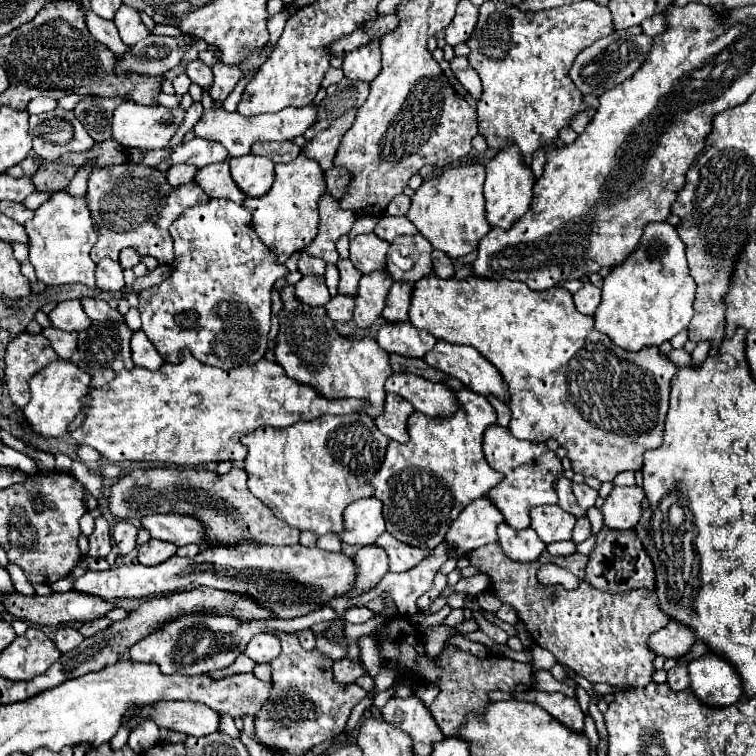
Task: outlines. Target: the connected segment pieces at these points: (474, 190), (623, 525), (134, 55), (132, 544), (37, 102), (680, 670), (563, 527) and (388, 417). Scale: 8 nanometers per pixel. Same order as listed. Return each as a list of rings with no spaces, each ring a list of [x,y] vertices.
[[[460,165],[444,171],[438,177],[426,179],[410,197],[410,209],[406,217],[414,227],[432,243],[434,249],[444,251],[448,257],[468,255],[478,247],[478,241],[490,231],[484,209],[484,167],[482,165]]]
[[[614,487],[600,507],[604,517],[604,527],[608,529],[634,529],[640,513],[644,491],[642,487]]]
[[[148,35],[140,43],[136,43],[130,51],[130,55],[120,57],[116,71],[136,71],[136,73],[148,73],[148,75],[164,75],[168,69],[176,67],[184,53],[196,43],[190,35],[178,35],[178,37],[158,37]]]
[[[118,521],[112,531],[112,539],[122,551],[122,555],[128,555],[136,549],[136,537],[138,537],[138,527],[128,523],[128,521]]]
[[[38,97],[38,99],[32,99],[28,103],[28,113],[30,115],[36,115],[36,113],[46,113],[46,111],[52,111],[56,109],[56,101],[50,99],[50,97]]]
[[[676,665],[674,669],[668,671],[668,679],[666,679],[668,687],[672,691],[682,691],[690,685],[690,677],[686,675],[686,665]]]
[[[558,505],[534,507],[530,517],[534,531],[546,545],[554,541],[568,541],[572,537],[576,519],[570,513],[562,511]]]
[[[388,395],[384,415],[378,417],[374,423],[390,439],[394,439],[398,443],[406,443],[410,439],[408,417],[410,417],[412,411],[414,411],[414,407],[406,399],[396,397],[396,395]]]

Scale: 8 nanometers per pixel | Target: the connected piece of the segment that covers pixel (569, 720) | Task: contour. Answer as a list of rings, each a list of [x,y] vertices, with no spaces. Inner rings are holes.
[[[534,689],[528,693],[513,693],[513,697],[516,700],[534,701],[568,729],[580,733],[584,731],[584,713],[574,697],[566,697],[562,693],[540,693]]]

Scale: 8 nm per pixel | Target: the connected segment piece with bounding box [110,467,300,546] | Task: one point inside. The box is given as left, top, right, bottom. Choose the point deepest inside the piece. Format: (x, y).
(230, 510)

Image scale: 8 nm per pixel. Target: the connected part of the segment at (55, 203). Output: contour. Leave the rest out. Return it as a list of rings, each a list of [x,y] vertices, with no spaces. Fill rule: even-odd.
[[[56,191],[44,205],[40,205],[34,213],[34,217],[28,223],[28,251],[30,251],[30,263],[36,269],[38,281],[46,285],[62,285],[62,283],[84,283],[88,287],[94,287],[94,261],[90,259],[90,249],[96,243],[96,231],[92,227],[92,217],[86,207],[84,197],[70,197],[66,191]]]

